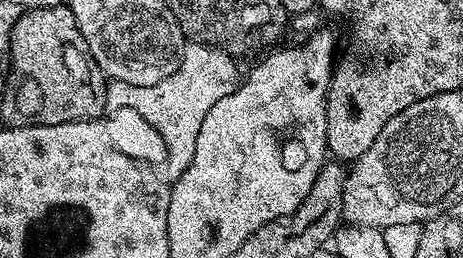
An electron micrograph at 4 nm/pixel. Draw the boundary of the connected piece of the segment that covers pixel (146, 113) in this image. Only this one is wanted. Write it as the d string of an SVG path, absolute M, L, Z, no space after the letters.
M187 42L179 61L177 72L165 76L152 86L125 84L114 80L107 84L107 105L111 108L128 106L133 108L161 136L167 149L165 174L174 180L185 172L193 160L193 148L197 148L197 132L201 132L201 120L205 120L209 108L225 96L229 96L241 81L241 70L235 67L236 59L218 46L207 46L204 42Z

